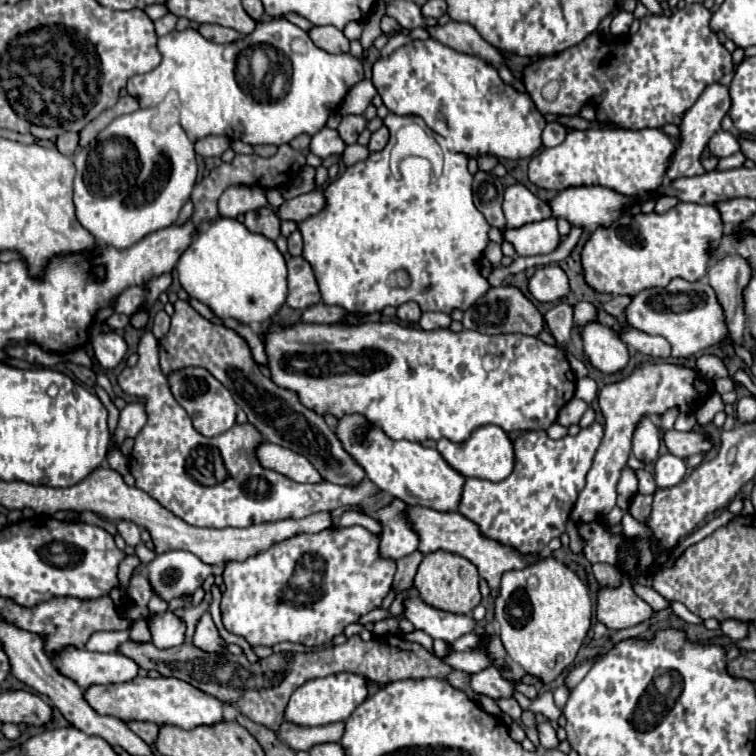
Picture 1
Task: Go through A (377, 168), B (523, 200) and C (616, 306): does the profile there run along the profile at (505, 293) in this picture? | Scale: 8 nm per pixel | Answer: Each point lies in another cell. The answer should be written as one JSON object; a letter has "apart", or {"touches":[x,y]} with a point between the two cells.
{"A":{"touches":[478,300]},"B":"apart","C":"apart"}

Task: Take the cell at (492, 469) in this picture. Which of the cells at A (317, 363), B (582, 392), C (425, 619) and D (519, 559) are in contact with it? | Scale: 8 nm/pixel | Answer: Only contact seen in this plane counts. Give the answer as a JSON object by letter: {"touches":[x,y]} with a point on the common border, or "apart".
{"A":{"touches":[473,431]},"B":"apart","C":"apart","D":"apart"}

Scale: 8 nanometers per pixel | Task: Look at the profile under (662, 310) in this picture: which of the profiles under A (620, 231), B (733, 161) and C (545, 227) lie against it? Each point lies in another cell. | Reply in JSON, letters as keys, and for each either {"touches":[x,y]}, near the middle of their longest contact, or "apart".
{"A":{"touches":[668,284]},"B":"apart","C":"apart"}

